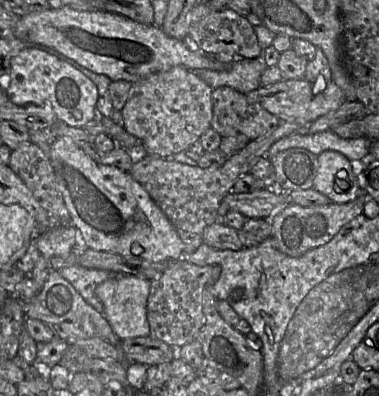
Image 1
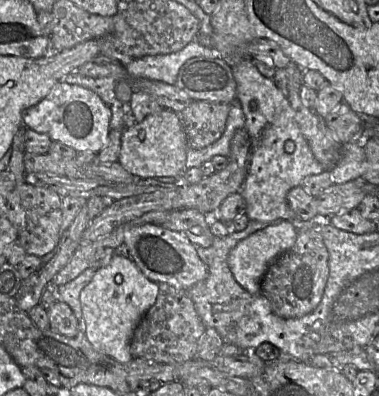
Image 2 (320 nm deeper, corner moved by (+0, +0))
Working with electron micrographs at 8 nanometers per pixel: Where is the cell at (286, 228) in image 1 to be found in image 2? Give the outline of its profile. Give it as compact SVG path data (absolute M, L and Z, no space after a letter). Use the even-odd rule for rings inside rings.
M310 228L298 230L295 244L276 257L268 266L263 279L261 294L269 301L272 311L282 318L300 318L311 313L320 303L329 274L329 254L319 231Z

